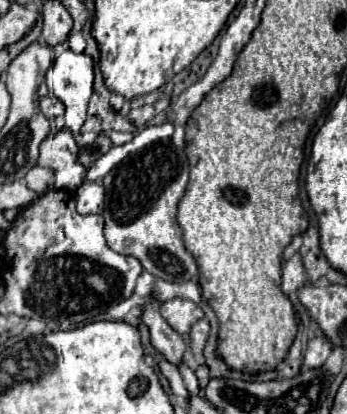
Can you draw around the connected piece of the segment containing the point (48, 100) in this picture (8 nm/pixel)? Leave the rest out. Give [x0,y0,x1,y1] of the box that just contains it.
[40,97,66,117]

